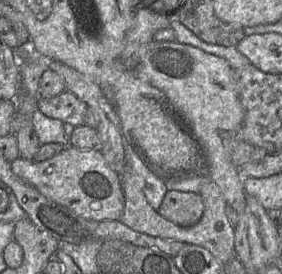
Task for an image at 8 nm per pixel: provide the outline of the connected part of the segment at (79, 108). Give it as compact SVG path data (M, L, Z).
M68 90L52 98L38 96L37 105L38 109L49 118L59 119L74 127L85 125L84 114L87 104Z

